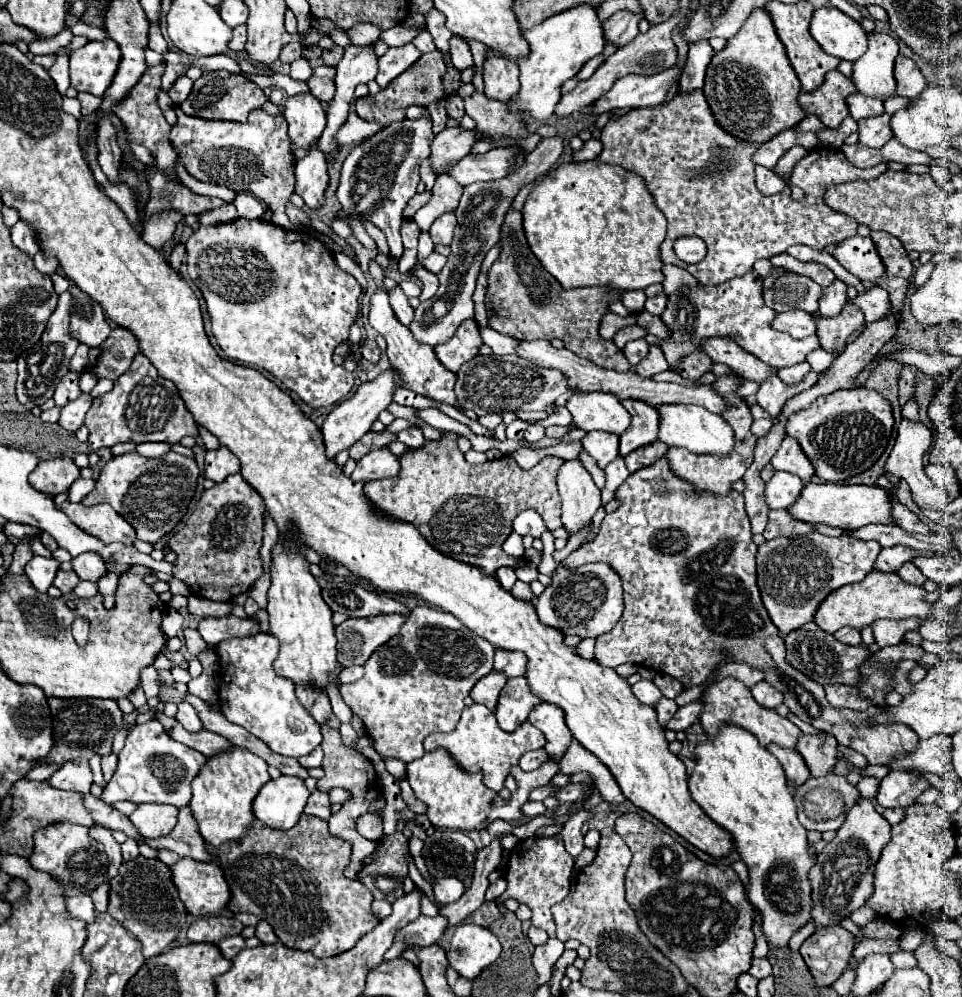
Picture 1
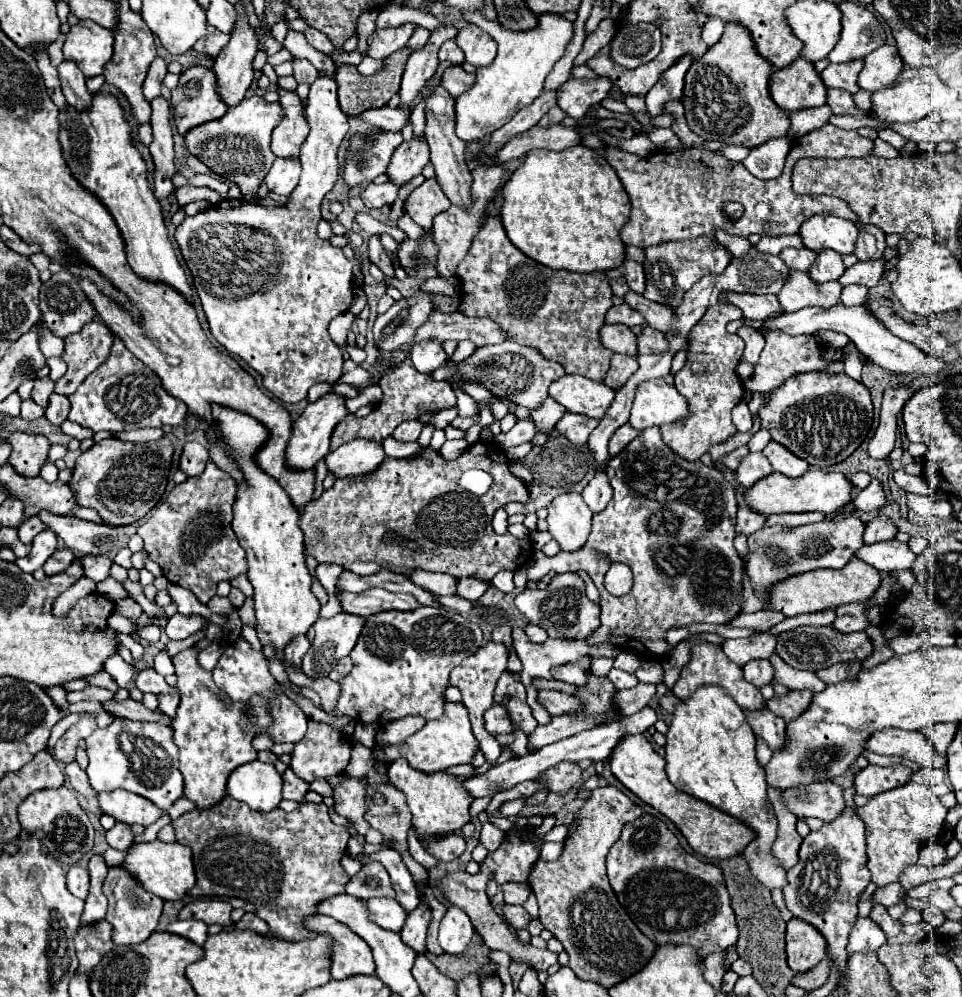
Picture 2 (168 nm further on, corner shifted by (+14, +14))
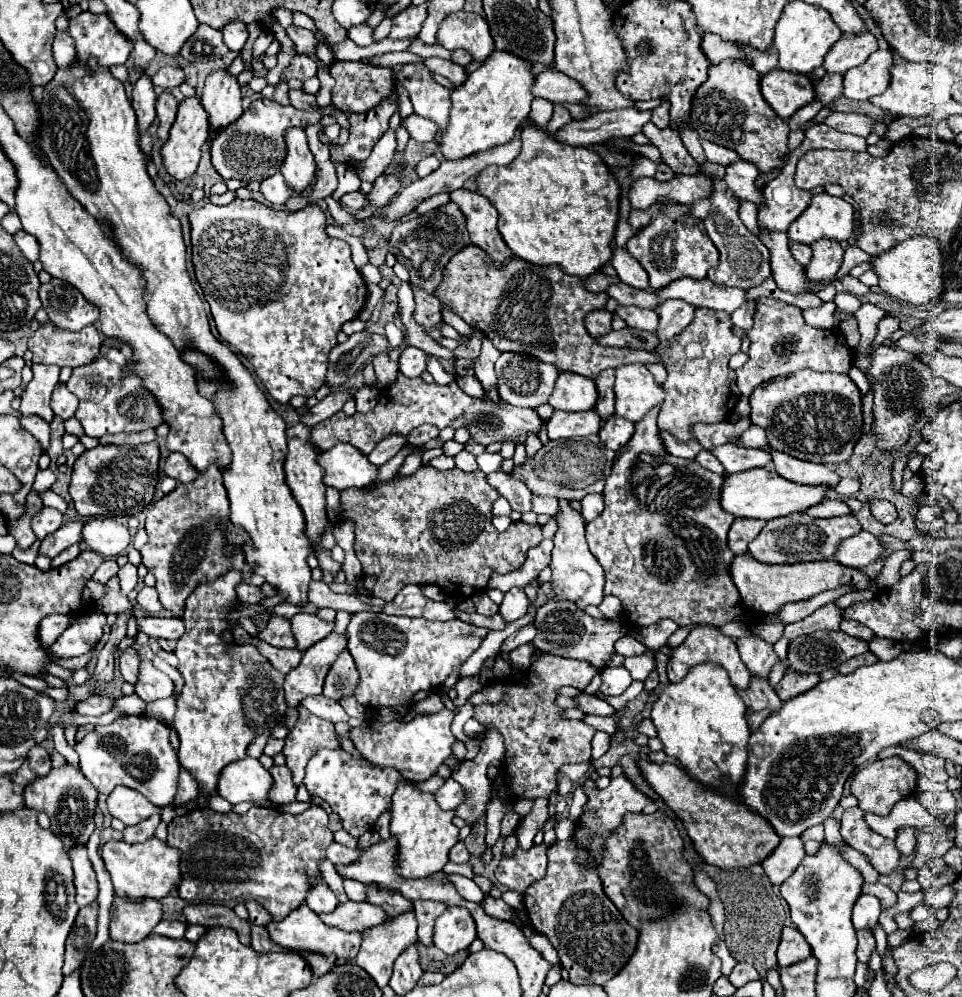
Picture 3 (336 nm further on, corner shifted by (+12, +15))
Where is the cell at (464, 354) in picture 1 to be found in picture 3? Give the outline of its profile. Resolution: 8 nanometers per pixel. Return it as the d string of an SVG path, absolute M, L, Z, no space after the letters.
M415 346L407 348L403 352L403 356L399 358L399 370L401 370L401 374L405 374L407 378L421 376L427 370L427 358L429 358L429 354L423 352L421 348L415 348Z

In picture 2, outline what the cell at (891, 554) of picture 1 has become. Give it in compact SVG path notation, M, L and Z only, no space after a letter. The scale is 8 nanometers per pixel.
M877 515L865 527L865 543L879 543L879 541L895 539L895 535L897 535L895 523L885 515Z

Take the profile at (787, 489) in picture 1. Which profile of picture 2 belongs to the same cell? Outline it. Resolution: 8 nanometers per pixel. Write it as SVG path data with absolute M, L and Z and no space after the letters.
M749 453L747 457L743 457L739 467L735 469L735 479L739 485L751 487L755 481L759 481L769 473L773 473L773 469L769 461L763 457L763 453Z

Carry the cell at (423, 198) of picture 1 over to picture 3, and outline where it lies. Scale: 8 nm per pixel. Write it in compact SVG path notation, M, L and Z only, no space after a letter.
M355 190L355 192L349 192L341 198L341 204L353 208L353 210L361 210L365 206L369 206L369 200L367 200L367 194L363 194L361 190Z

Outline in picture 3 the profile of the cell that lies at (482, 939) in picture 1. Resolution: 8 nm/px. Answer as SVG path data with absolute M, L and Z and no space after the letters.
M447 908L435 922L433 940L435 946L445 954L455 954L463 948L469 948L475 938L475 922L467 908Z

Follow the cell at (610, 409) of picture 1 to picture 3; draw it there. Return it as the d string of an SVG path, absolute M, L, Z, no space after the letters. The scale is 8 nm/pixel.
M559 372L555 390L549 396L549 404L555 410L567 410L567 412L593 410L597 400L599 392L595 388L595 382L585 380L583 376L573 372Z

